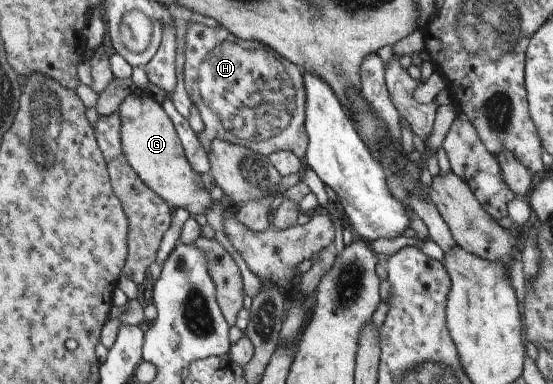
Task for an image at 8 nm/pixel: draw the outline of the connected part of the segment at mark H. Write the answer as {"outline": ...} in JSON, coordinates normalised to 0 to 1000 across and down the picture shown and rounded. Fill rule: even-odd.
{"outline":[[[342,49],[336,60],[333,224],[369,320],[369,339],[358,344],[354,357],[373,401],[380,396],[383,370],[394,359],[483,409],[499,393],[524,393],[550,419],[559,365],[550,328],[553,253],[544,180],[477,115],[438,112],[401,65],[369,68]]]}

